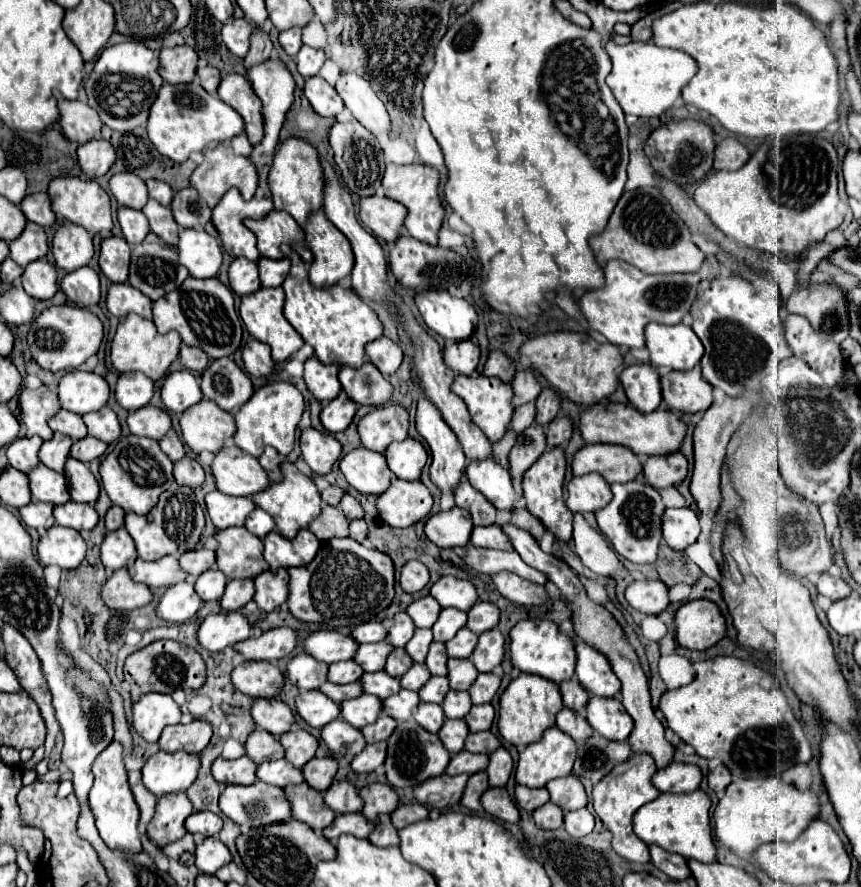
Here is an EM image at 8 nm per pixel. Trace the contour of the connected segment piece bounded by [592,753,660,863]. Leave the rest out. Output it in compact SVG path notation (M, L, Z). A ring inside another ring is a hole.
M638 753L632 755L628 761L616 765L616 769L612 769L604 779L600 779L594 785L592 791L592 801L594 801L594 811L600 817L600 821L612 831L612 847L614 851L628 859L628 861L638 861L638 863L646 863L650 861L648 855L648 845L644 841L640 841L634 831L632 831L632 815L648 801L656 799L660 795L660 791L652 785L652 775L656 773L656 765L652 761L650 755L646 753Z

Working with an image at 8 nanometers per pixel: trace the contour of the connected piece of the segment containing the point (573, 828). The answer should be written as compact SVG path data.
M578 809L578 811L564 813L564 829L572 837L584 837L584 835L592 833L592 829L594 829L594 817L590 815L588 809Z

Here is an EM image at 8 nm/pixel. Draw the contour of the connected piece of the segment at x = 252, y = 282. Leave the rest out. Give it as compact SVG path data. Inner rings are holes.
M244 257L234 259L230 269L228 269L228 281L230 281L230 289L240 297L258 291L260 289L260 279L258 279L256 263L248 261Z

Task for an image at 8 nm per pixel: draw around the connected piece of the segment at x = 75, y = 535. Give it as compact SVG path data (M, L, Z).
M52 525L40 535L38 557L42 565L58 565L62 569L76 569L86 555L86 541L76 529Z

